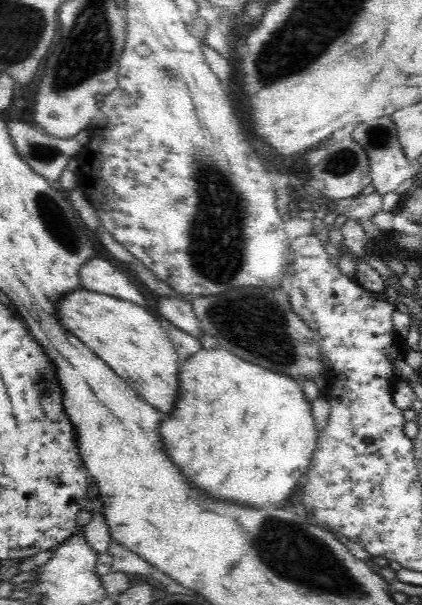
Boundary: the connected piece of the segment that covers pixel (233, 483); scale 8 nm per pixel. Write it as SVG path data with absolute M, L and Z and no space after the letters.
M220 347L202 348L179 365L178 401L168 419L160 423L160 437L168 457L192 485L204 487L202 493L208 493L208 497L236 501L238 505L248 507L284 503L294 493L298 482L304 480L320 432L316 429L312 404L306 400L302 384L293 377L242 361Z

